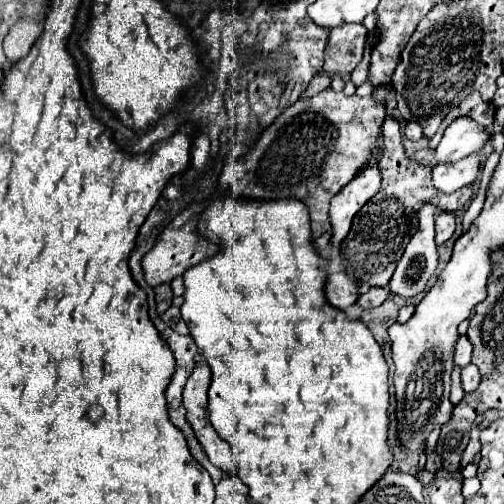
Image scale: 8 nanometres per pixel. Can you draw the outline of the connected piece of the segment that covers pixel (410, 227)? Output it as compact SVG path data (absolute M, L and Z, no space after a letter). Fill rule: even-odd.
M389 111L383 123L383 143L385 151L381 161L379 161L379 171L381 171L381 189L379 193L363 205L363 209L355 215L355 221L351 225L349 235L345 237L341 245L341 259L345 265L345 273L349 273L355 281L365 281L371 287L385 287L395 271L395 263L401 259L407 243L411 241L411 235L417 231L417 213L419 207L423 207L425 201L433 201L433 205L439 211L449 211L457 213L465 207L465 203L473 197L473 187L467 185L451 195L445 195L441 191L435 191L431 183L431 165L413 161L405 155L405 147L401 141L401 125L399 121L389 121L395 119ZM363 223L387 223L387 227L363 227Z

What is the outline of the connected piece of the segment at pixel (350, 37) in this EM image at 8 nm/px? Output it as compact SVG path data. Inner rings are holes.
M347 23L347 25L331 29L331 37L329 37L329 43L325 49L323 71L327 71L327 73L351 73L363 57L365 41L367 41L367 29L361 23Z

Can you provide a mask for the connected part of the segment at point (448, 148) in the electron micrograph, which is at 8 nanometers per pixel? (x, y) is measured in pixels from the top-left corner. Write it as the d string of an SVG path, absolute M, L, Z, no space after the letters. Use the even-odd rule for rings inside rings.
M457 117L447 129L441 143L435 149L435 159L441 163L459 161L471 153L477 153L491 135L469 117Z

